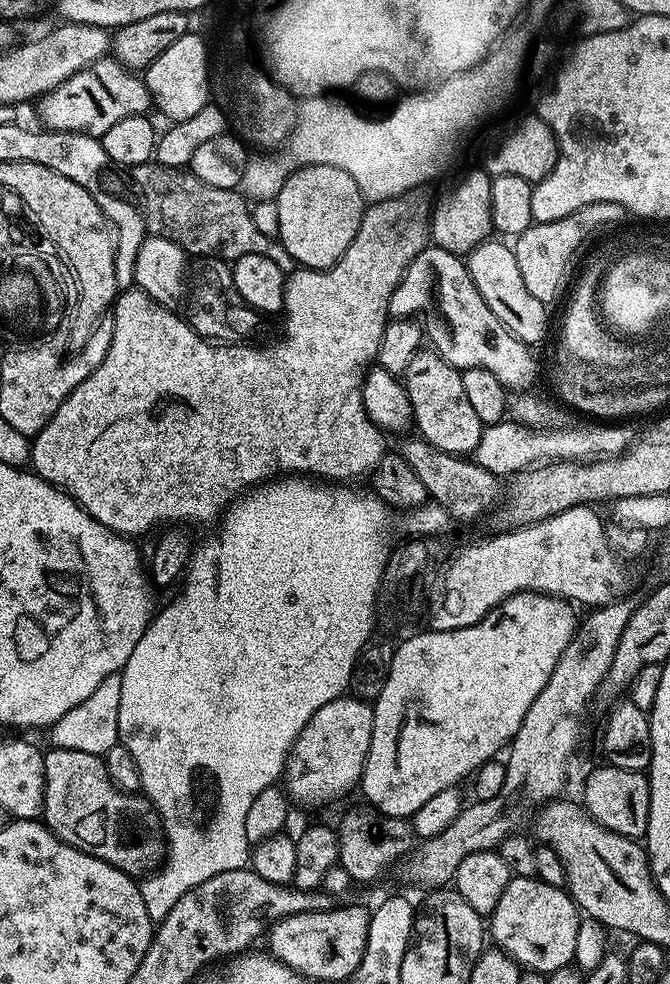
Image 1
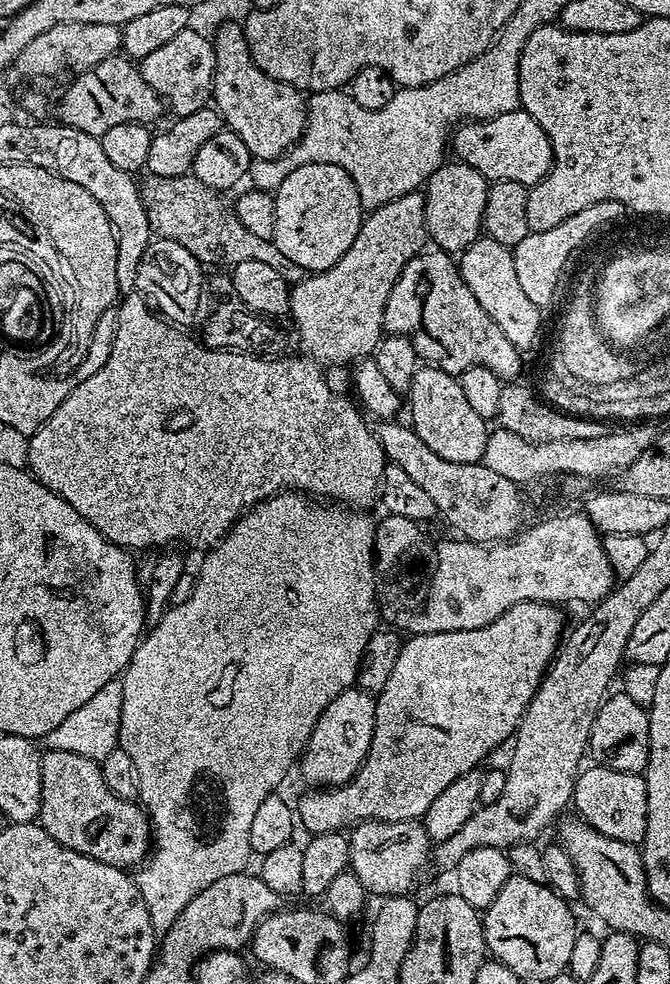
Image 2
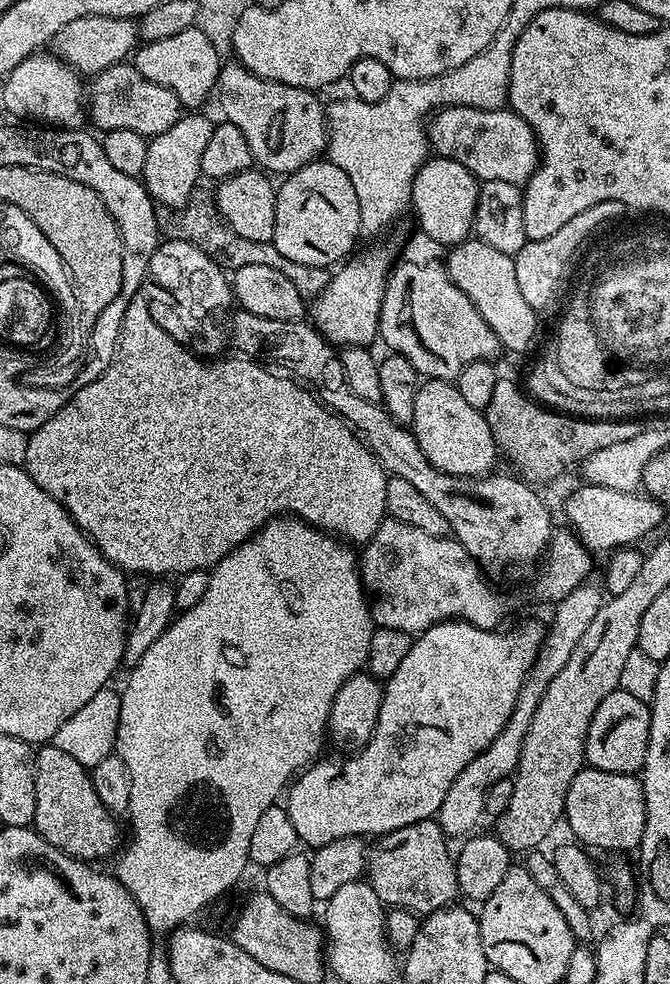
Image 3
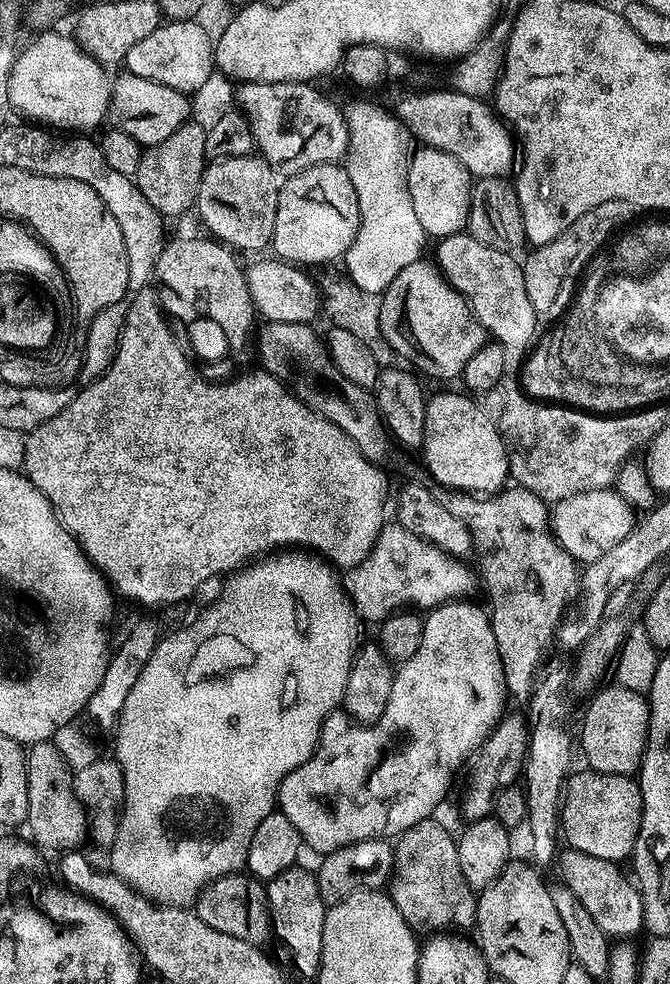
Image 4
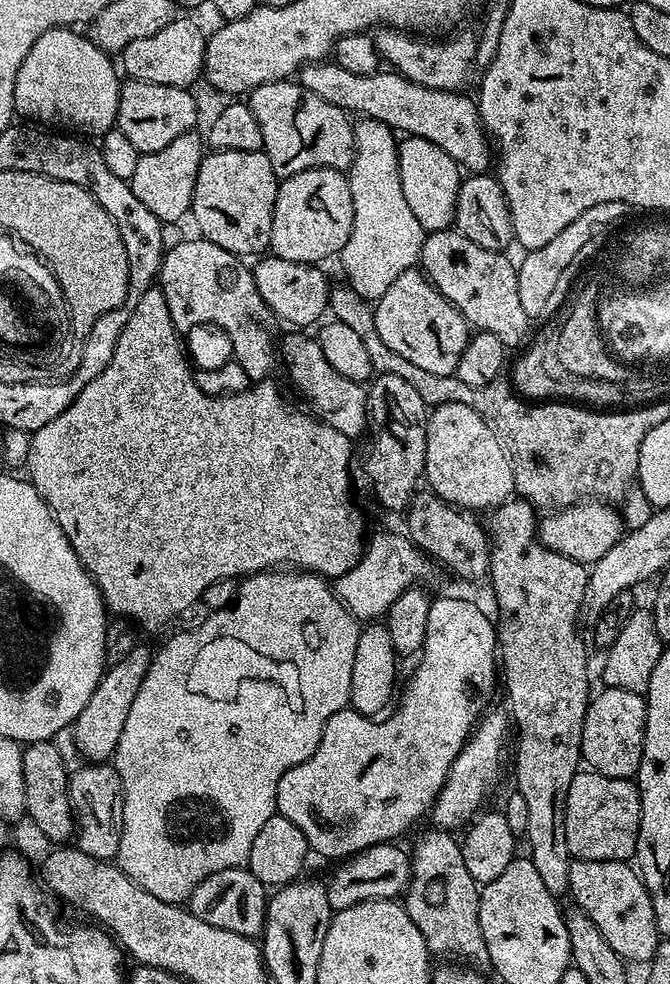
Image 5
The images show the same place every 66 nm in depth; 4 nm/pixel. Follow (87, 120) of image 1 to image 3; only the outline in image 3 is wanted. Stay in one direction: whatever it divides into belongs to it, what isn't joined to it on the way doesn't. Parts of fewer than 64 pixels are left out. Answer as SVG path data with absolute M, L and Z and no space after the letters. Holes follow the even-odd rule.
M135 63L115 64L99 72L91 81L90 91L86 96L86 112L94 123L100 127L101 133L110 130L134 130L134 134L142 134L151 138L170 130L174 122L182 115L180 99L166 86L158 86L158 82L150 82L150 78L142 78Z

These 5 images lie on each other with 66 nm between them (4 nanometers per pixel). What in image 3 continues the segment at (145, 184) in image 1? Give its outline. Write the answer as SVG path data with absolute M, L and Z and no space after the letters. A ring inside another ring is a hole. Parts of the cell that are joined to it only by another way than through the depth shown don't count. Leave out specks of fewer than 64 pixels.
M193 198L179 209L176 221L172 228L175 239L189 240L198 250L202 250L208 257L225 270L235 270L242 266L274 266L274 270L282 270L294 286L305 298L314 298L330 283L333 273L322 266L306 266L302 262L290 262L286 254L281 254L271 242L250 242L250 238L242 238L242 234L234 234L234 230L220 217L220 211L216 209L211 199L199 200Z

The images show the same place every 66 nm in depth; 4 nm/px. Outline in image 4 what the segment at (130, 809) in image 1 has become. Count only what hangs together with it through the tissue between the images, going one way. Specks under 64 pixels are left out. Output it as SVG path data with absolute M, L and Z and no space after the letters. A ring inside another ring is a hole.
M55 743L33 744L27 749L27 753L27 794L30 798L26 821L26 829L28 828L29 832L27 835L49 853L63 854L79 849L80 843L89 839L90 817L84 809L84 803L76 796L73 769L69 768L62 758Z

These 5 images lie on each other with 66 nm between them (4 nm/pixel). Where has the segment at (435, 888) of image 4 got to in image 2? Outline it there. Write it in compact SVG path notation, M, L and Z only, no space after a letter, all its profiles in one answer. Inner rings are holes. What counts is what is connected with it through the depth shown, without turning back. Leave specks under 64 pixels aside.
M362 820L359 821L359 823L357 823L355 827L353 827L351 831L347 833L347 837L348 837L348 868L358 878L358 882L362 882L362 886L364 887L365 893L372 895L373 892L373 894L376 895L376 898L387 898L389 896L409 895L409 893L413 891L411 889L412 883L414 883L415 880L419 878L420 871L422 871L423 868L426 866L429 867L430 841L428 839L428 831L425 830L423 823L417 822L415 820Z

